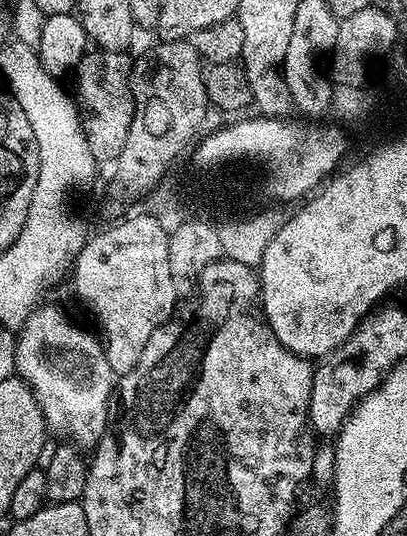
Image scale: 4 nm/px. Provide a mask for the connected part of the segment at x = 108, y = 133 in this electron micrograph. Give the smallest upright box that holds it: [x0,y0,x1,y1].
[73,50,135,163]

